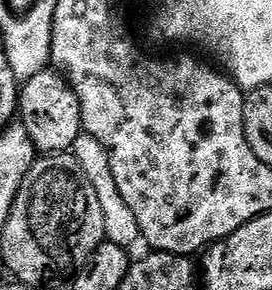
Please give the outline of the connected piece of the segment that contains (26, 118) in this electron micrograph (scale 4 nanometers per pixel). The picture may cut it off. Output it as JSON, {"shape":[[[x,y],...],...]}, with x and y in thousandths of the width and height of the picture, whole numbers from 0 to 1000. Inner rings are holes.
{"shape":[[[188,231],[140,241],[81,283],[63,403],[92,452],[107,452],[107,479],[121,479],[121,507],[143,534],[250,524],[305,455],[298,355],[243,266]]]}

